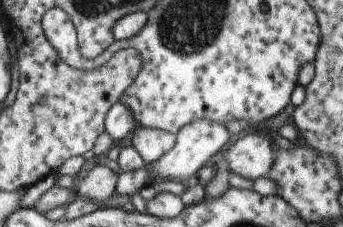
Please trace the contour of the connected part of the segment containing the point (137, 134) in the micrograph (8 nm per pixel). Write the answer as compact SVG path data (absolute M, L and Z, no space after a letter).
M138 127L131 136L130 142L145 159L145 163L158 161L175 144L175 134L160 128Z

